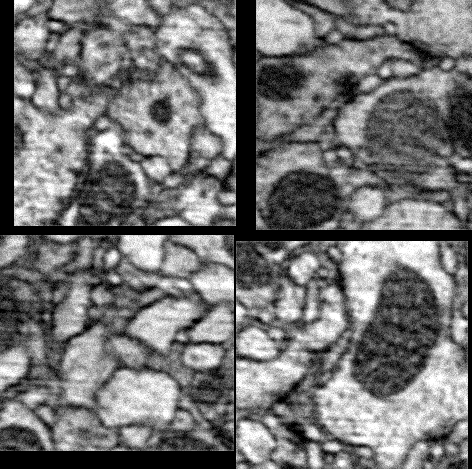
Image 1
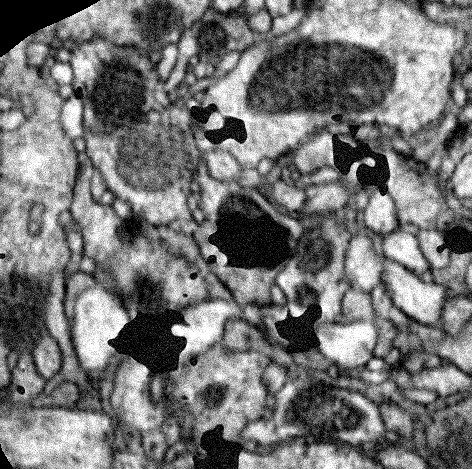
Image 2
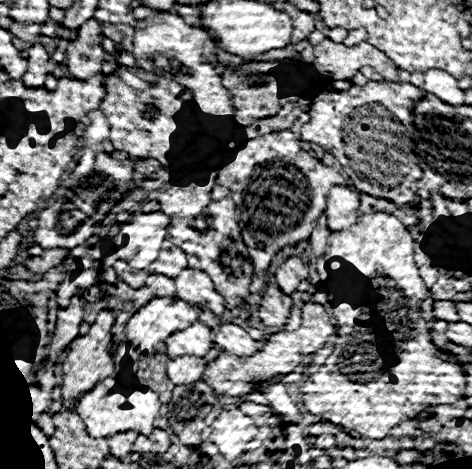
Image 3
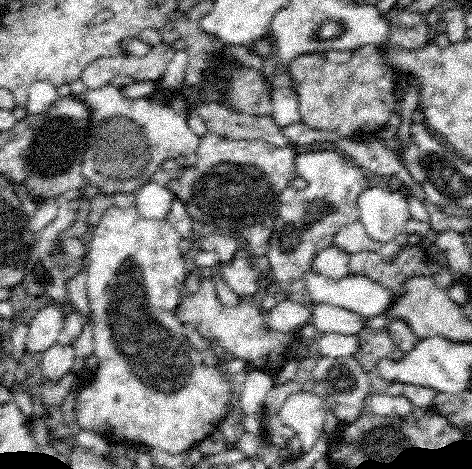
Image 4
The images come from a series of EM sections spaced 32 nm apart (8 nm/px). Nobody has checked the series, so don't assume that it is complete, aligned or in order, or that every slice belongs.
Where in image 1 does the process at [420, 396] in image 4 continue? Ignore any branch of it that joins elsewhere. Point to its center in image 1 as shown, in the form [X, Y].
[136, 436]

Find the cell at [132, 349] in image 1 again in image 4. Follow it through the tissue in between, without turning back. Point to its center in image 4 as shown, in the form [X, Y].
[400, 333]

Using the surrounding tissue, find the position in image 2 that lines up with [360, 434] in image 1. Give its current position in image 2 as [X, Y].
[441, 74]

